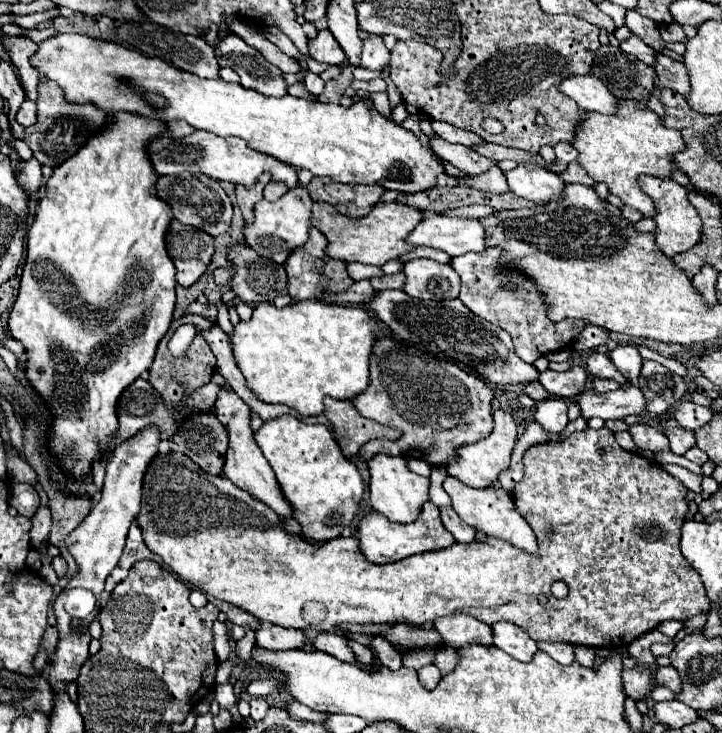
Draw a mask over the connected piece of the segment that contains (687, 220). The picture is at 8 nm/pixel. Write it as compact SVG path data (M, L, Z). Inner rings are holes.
M644 174L638 176L638 186L654 200L654 206L656 206L654 220L658 224L654 230L654 236L656 236L656 246L660 248L662 254L672 258L674 254L686 252L694 244L698 244L700 232L702 232L702 220L698 218L694 206L688 202L684 186L680 186L672 178L656 178L656 176L644 176Z

